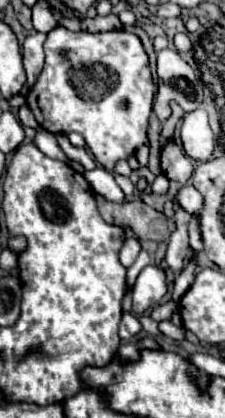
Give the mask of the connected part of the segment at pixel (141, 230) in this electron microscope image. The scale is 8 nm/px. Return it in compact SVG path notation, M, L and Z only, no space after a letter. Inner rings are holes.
M96 195L100 215L104 221L114 225L126 225L130 227L140 241L162 241L170 235L170 219L166 219L164 213L158 213L156 209L148 207L144 201L124 201L114 203L104 199L102 195Z

